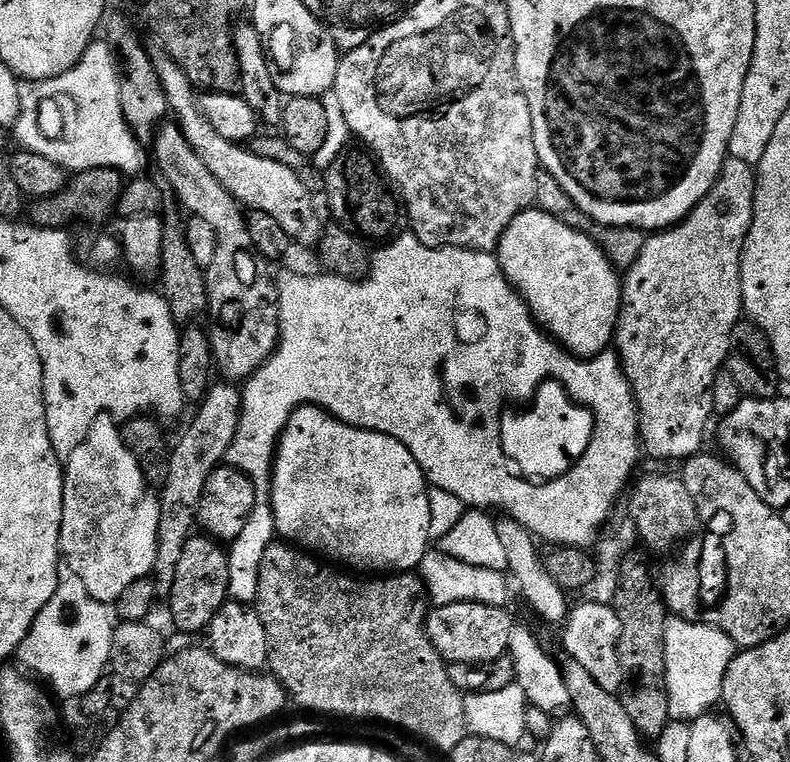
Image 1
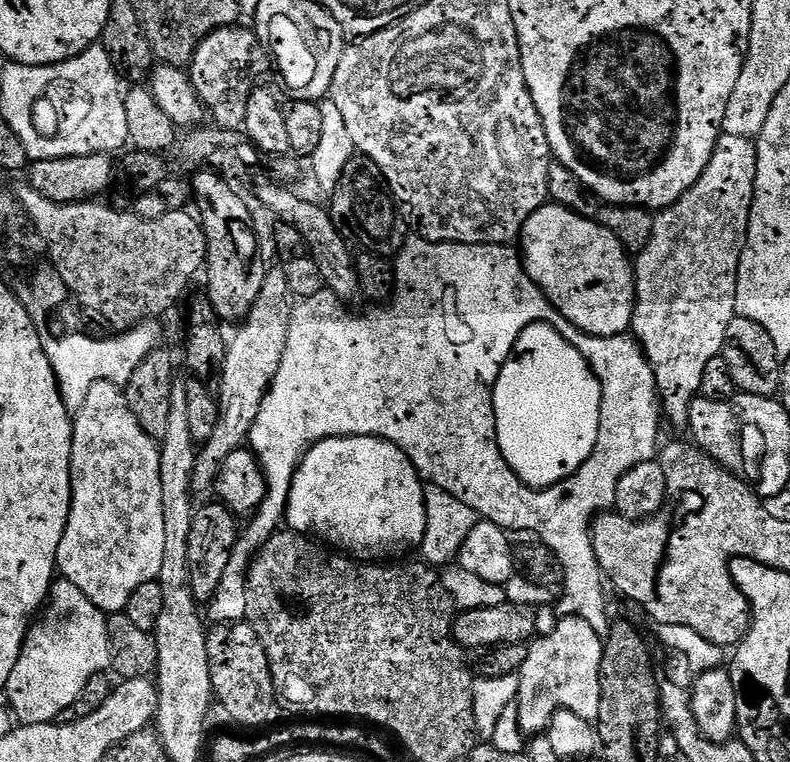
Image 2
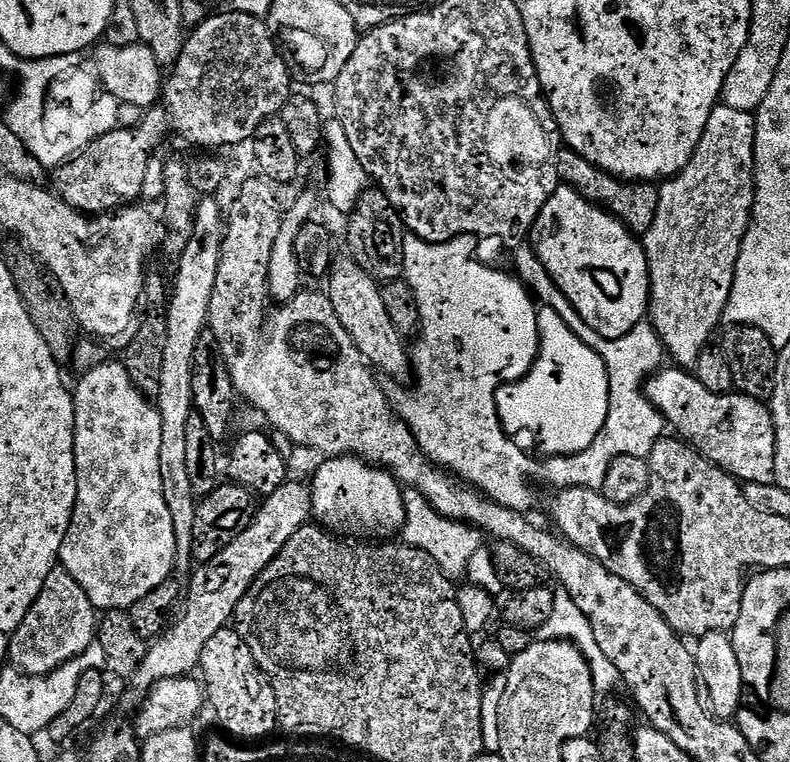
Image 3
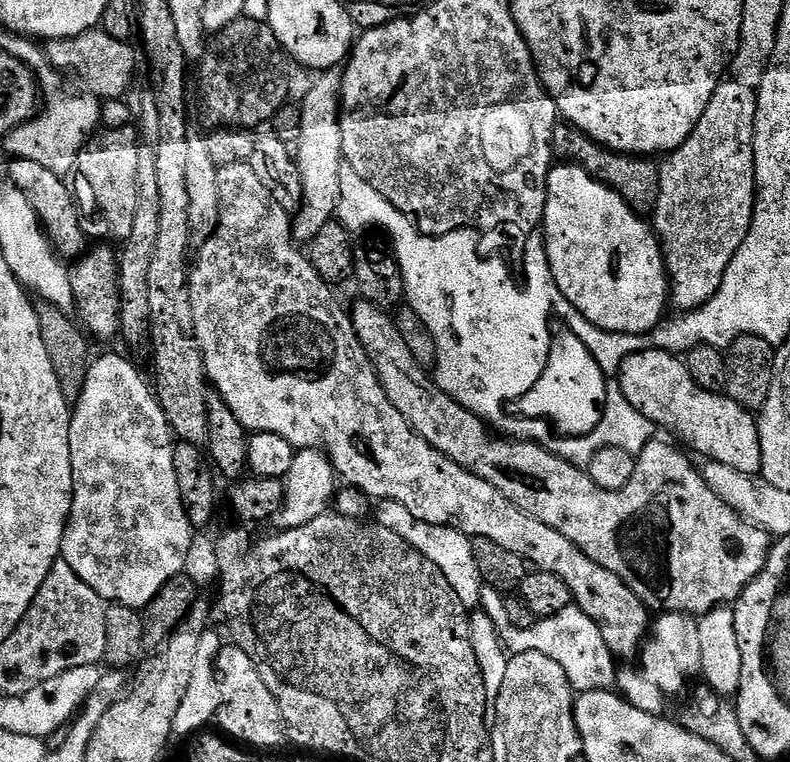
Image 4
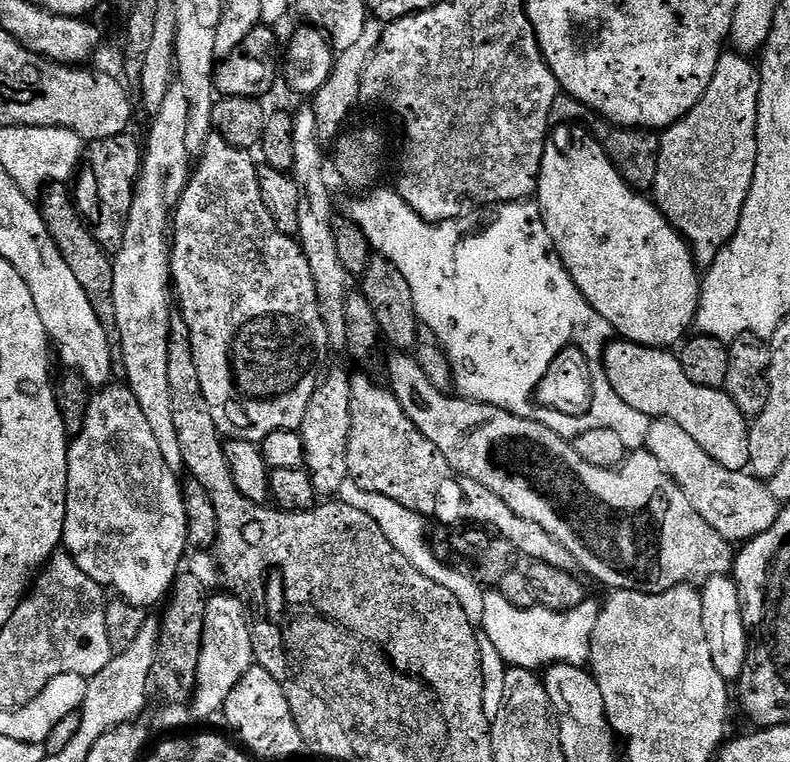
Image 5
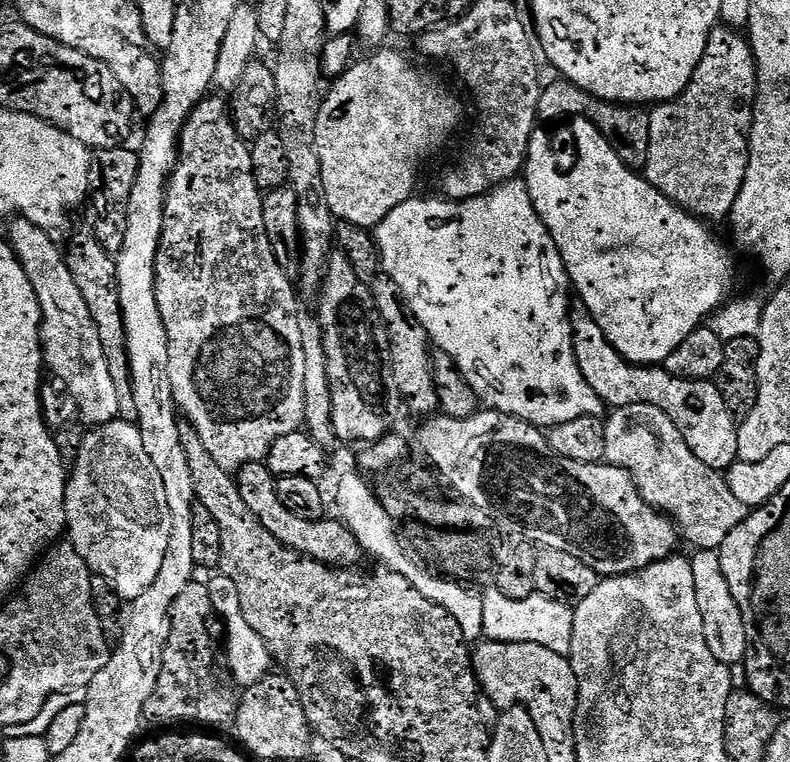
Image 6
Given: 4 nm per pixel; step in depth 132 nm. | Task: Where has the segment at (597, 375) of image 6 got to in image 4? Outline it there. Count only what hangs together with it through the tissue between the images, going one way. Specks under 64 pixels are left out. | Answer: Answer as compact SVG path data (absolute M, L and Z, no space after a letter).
M648 346L644 352L636 352L625 357L623 367L628 368L627 395L630 397L635 411L644 418L651 420L661 429L669 428L677 441L685 440L687 447L701 457L711 458L722 466L730 466L742 474L755 477L760 471L760 426L755 416L749 409L737 400L728 399L727 395L707 392L692 381L688 372L688 365L679 355Z

